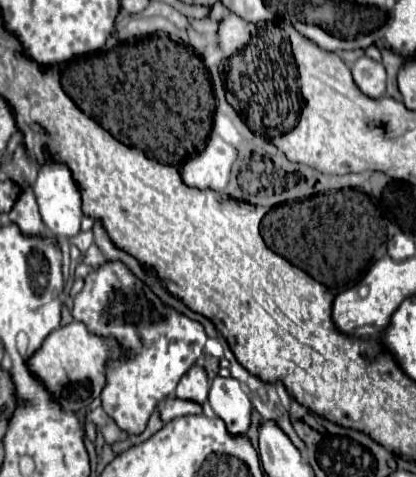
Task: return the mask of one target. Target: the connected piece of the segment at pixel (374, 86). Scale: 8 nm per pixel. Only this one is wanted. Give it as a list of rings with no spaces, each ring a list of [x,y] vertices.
[[[362,56],[352,66],[352,76],[356,86],[370,98],[382,98],[386,92],[386,70],[382,62]]]

